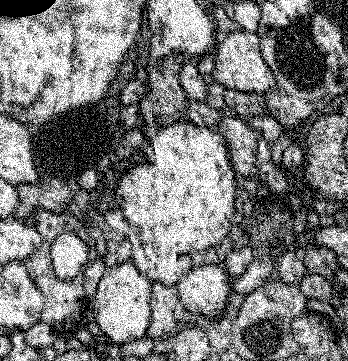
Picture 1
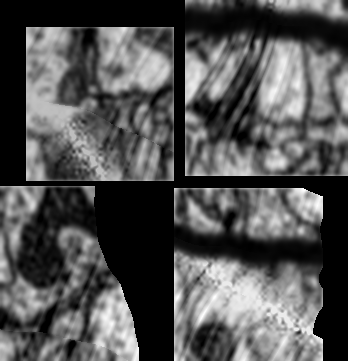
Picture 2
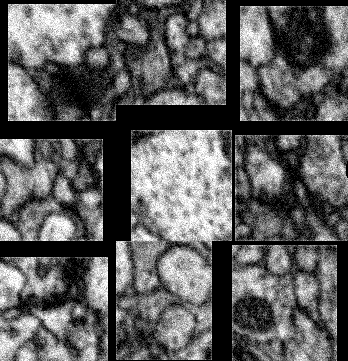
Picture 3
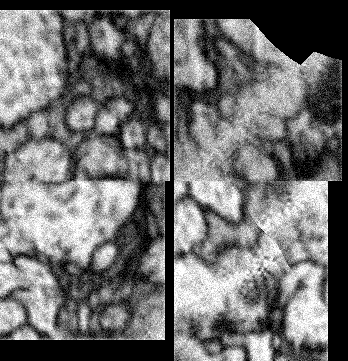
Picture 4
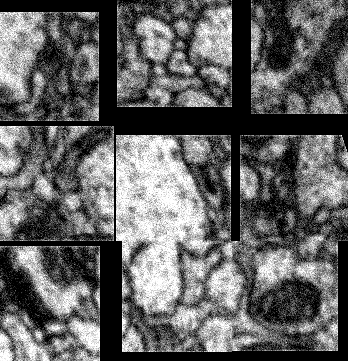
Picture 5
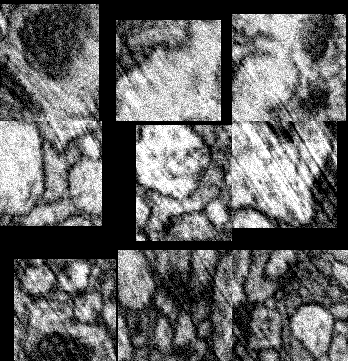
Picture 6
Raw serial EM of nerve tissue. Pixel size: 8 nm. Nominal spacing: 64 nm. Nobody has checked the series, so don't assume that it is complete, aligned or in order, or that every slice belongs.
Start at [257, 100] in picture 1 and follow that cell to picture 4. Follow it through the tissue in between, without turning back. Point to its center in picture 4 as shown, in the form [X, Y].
[268, 127]

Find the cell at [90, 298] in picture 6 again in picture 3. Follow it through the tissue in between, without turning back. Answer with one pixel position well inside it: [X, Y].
[279, 263]

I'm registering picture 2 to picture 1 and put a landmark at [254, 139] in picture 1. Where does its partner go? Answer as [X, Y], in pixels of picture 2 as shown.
[13, 347]

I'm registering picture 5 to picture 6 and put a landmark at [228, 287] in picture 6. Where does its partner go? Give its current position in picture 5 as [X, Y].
[317, 151]

